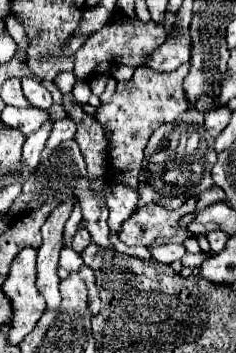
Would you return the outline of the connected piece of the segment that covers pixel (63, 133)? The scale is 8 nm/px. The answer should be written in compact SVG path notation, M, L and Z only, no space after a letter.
M71 118L57 120L57 122L53 124L53 130L51 130L51 136L49 136L49 140L47 140L47 146L45 146L43 154L41 154L41 160L47 162L49 154L59 146L59 142L63 142L63 140L67 140L67 138L73 138L73 136L75 136L75 122L71 122Z

